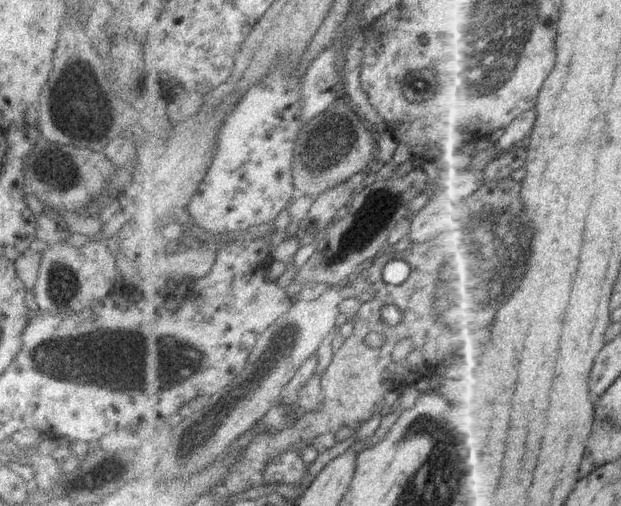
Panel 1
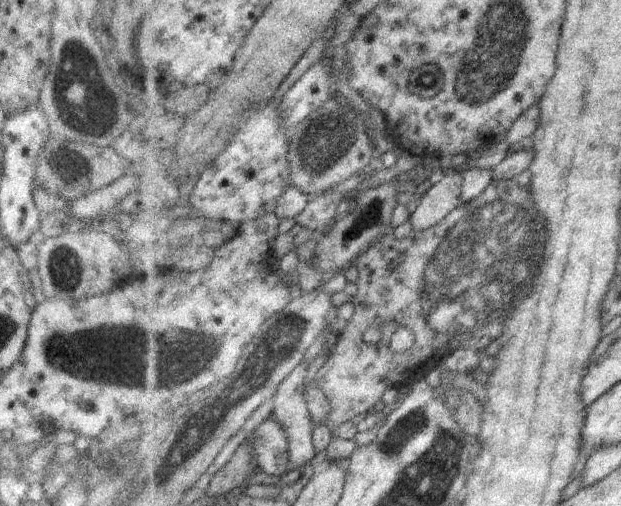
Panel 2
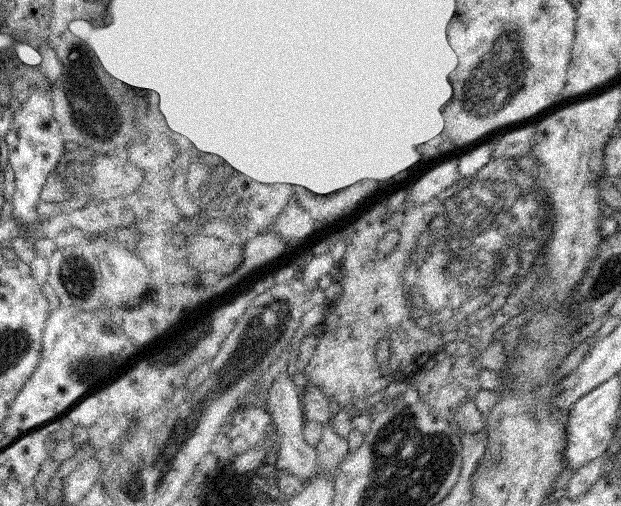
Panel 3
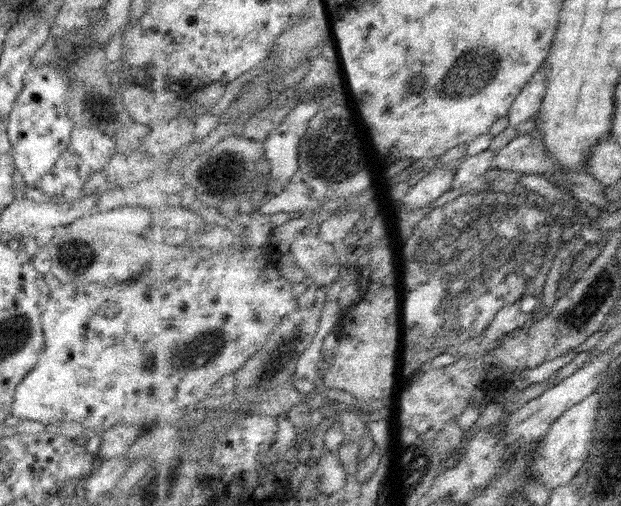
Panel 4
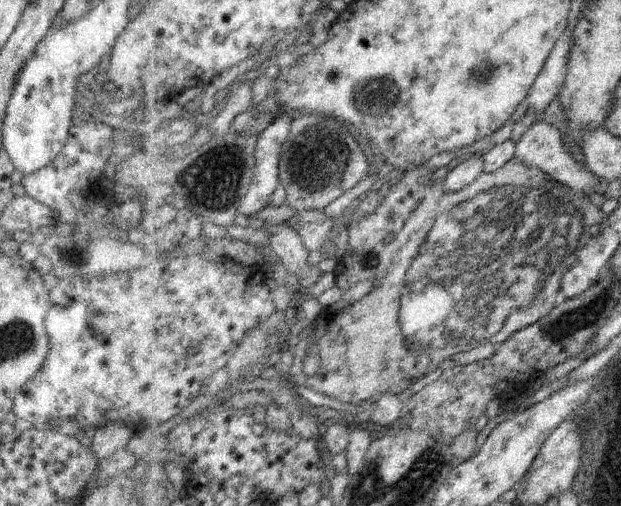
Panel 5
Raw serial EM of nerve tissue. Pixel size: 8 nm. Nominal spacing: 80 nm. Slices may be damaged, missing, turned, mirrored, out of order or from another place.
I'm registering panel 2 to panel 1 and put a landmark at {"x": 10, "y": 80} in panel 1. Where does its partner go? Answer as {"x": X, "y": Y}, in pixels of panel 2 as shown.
{"x": 10, "y": 73}

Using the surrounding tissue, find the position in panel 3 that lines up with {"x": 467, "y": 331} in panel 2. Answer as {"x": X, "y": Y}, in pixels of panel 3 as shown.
{"x": 461, "y": 320}

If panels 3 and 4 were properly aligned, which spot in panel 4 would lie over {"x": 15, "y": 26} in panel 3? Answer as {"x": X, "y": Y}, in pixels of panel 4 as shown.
{"x": 17, "y": 21}

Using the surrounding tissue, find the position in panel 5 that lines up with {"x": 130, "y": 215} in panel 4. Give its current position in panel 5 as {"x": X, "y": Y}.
{"x": 123, "y": 216}

